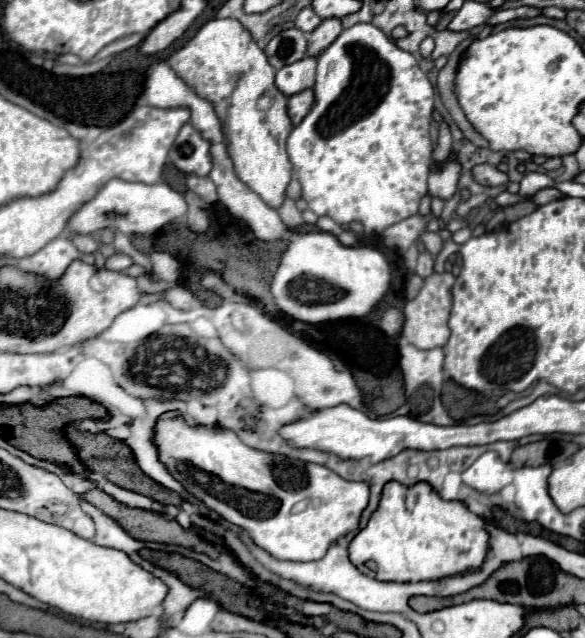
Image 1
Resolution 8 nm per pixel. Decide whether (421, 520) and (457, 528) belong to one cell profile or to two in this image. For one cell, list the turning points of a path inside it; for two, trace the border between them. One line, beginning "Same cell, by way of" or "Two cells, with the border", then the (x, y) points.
Same cell, by way of (436, 527)

